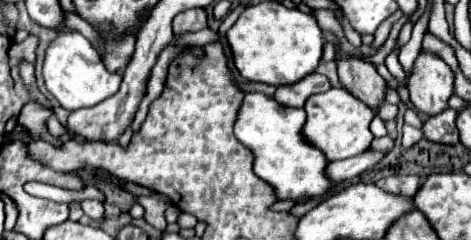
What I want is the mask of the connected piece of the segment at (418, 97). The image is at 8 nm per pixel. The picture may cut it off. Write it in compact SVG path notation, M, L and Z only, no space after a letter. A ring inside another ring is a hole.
M419 51L413 71L407 77L409 101L427 115L437 115L447 109L447 99L453 95L453 71L435 53Z

